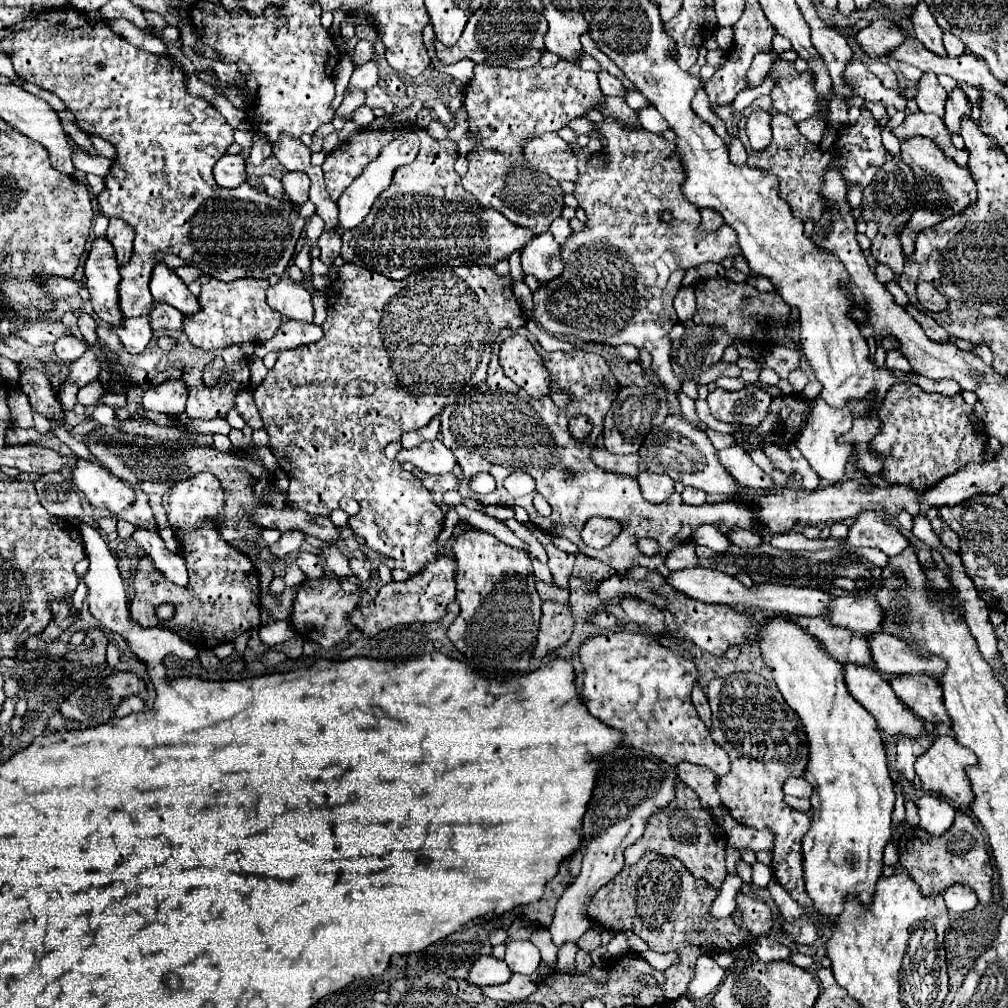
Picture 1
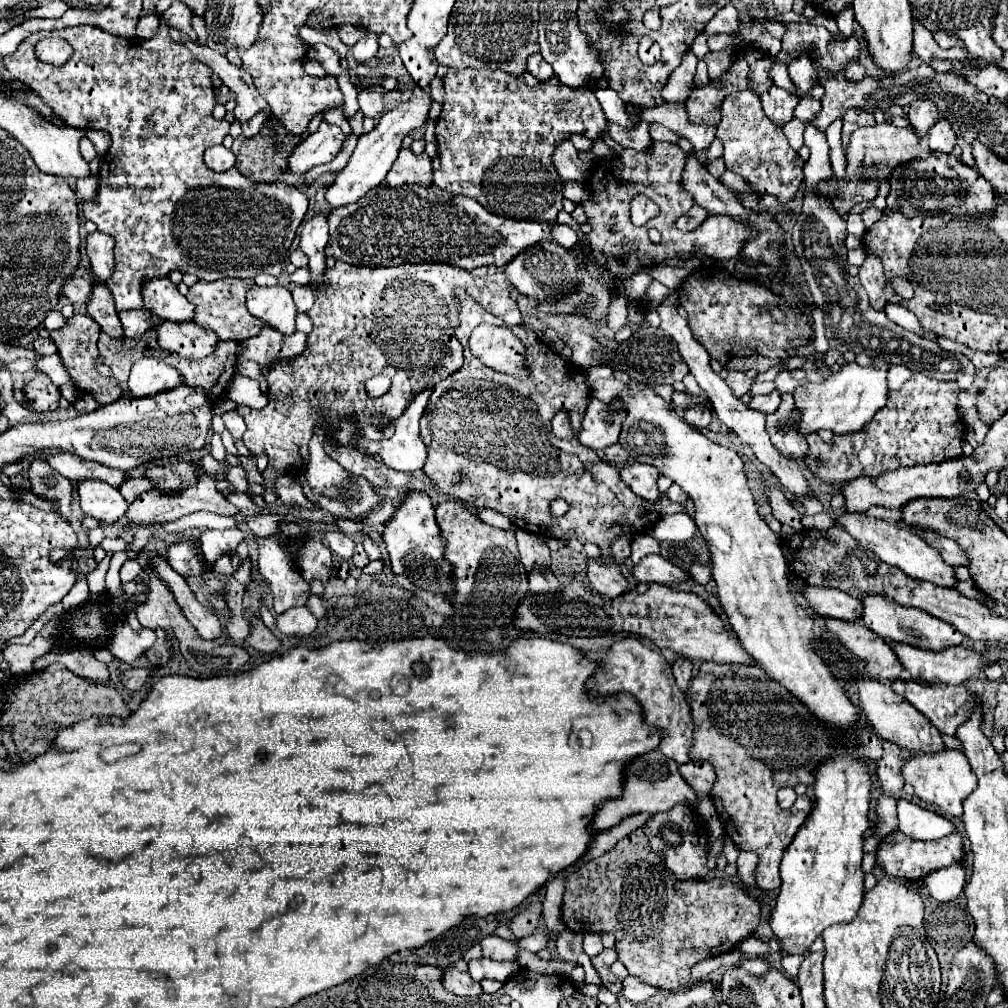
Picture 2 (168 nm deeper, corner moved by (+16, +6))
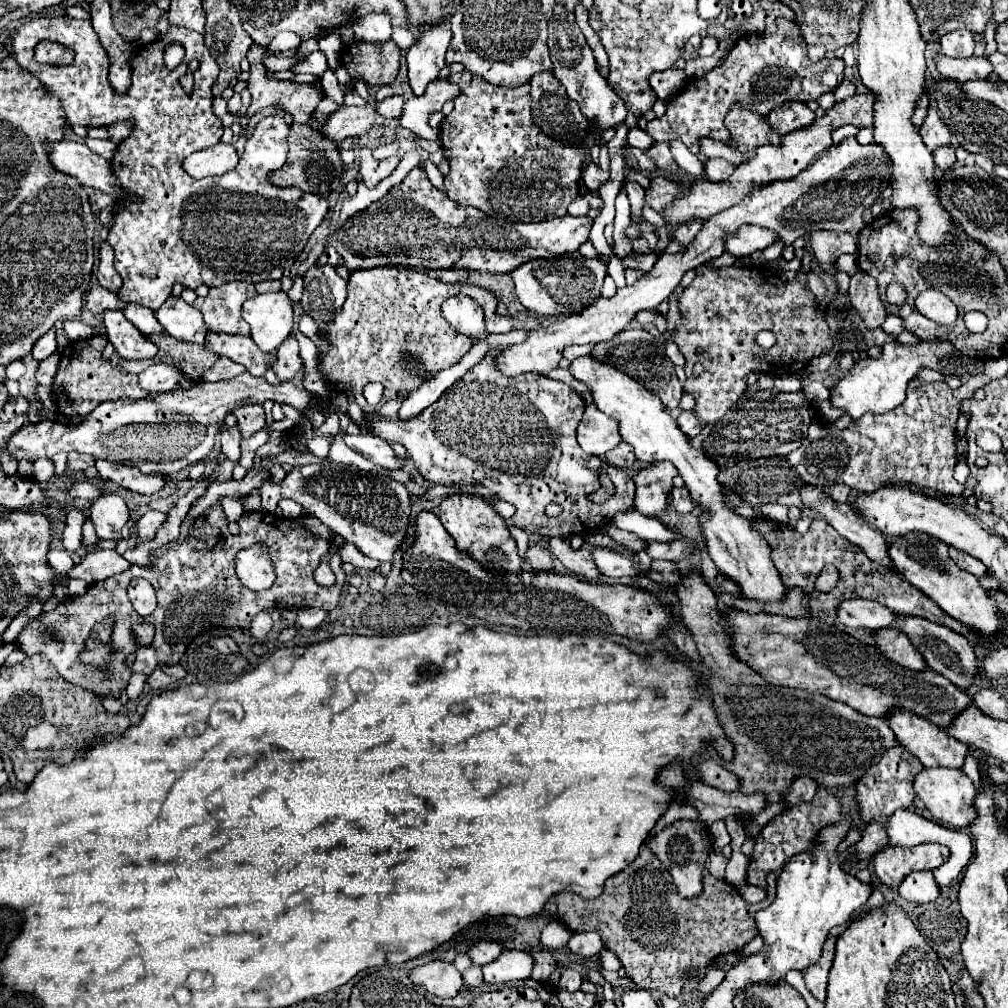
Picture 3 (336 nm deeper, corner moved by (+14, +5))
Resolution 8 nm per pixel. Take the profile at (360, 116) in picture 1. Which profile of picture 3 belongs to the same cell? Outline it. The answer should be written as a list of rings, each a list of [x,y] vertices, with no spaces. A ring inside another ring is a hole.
[[[254,44],[254,46],[250,48],[250,52],[248,52],[248,62],[250,62],[248,92],[252,94],[252,104],[250,104],[250,108],[248,108],[245,113],[246,116],[251,118],[252,114],[256,114],[256,112],[258,112],[258,110],[262,110],[262,108],[282,104],[282,106],[284,106],[284,110],[286,110],[288,114],[292,114],[296,122],[300,122],[300,124],[308,122],[308,120],[310,120],[310,116],[312,116],[312,112],[314,112],[314,108],[316,108],[316,106],[318,106],[318,102],[324,98],[322,90],[316,90],[316,88],[312,88],[312,86],[308,86],[308,84],[294,84],[294,82],[270,80],[270,78],[266,76],[266,74],[268,74],[268,72],[266,72],[266,68],[262,66],[262,58],[264,58],[264,56],[268,56],[268,54],[266,54],[266,50],[264,50],[262,46],[258,46],[258,44]]]

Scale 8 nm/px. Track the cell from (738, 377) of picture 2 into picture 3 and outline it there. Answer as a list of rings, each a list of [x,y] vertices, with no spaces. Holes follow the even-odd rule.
[[[698,266],[696,270],[696,278],[692,280],[692,284],[688,288],[684,288],[684,294],[680,298],[680,314],[682,314],[682,322],[678,324],[676,332],[674,332],[674,342],[678,344],[680,352],[686,358],[686,384],[684,384],[684,392],[692,394],[696,398],[696,406],[694,412],[700,418],[700,422],[704,424],[714,424],[718,422],[728,408],[740,400],[742,392],[746,390],[746,378],[752,372],[764,372],[770,376],[792,376],[794,372],[800,372],[802,368],[806,368],[806,364],[810,364],[810,360],[828,354],[832,350],[832,332],[828,328],[826,322],[826,314],[824,310],[820,310],[814,294],[806,288],[800,286],[798,280],[772,280],[766,278],[766,270],[762,270],[760,266],[722,266],[722,268],[714,268],[714,266]],[[760,330],[774,330],[778,334],[786,332],[786,338],[776,338],[776,344],[770,350],[760,348],[754,338]],[[806,336],[806,338],[804,338]],[[696,348],[702,348],[702,354],[696,354]],[[702,364],[702,374],[694,376],[694,366]]]

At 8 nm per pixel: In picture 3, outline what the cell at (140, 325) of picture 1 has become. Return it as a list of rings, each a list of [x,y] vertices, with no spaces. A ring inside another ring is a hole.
[[[128,304],[124,310],[124,316],[142,332],[142,334],[160,334],[162,326],[156,320],[154,312],[146,306],[138,306],[138,304]]]

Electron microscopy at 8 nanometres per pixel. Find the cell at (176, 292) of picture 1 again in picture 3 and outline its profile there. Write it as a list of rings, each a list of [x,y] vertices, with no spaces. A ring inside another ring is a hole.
[[[170,296],[162,304],[162,308],[156,310],[156,318],[170,336],[182,342],[194,342],[194,344],[206,342],[208,326],[202,314],[194,306],[188,306],[182,298]]]

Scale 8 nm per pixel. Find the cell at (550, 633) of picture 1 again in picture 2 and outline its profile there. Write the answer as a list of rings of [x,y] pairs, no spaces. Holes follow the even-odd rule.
[[[534,567],[528,575],[530,579],[530,593],[532,595],[554,595],[558,591],[558,579],[552,575],[550,569]]]

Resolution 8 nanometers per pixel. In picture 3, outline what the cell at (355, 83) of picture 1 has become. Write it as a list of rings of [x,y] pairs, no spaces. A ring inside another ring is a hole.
[[[382,12],[366,14],[366,18],[360,18],[354,26],[356,40],[370,40],[370,42],[386,42],[392,36],[390,16]]]

